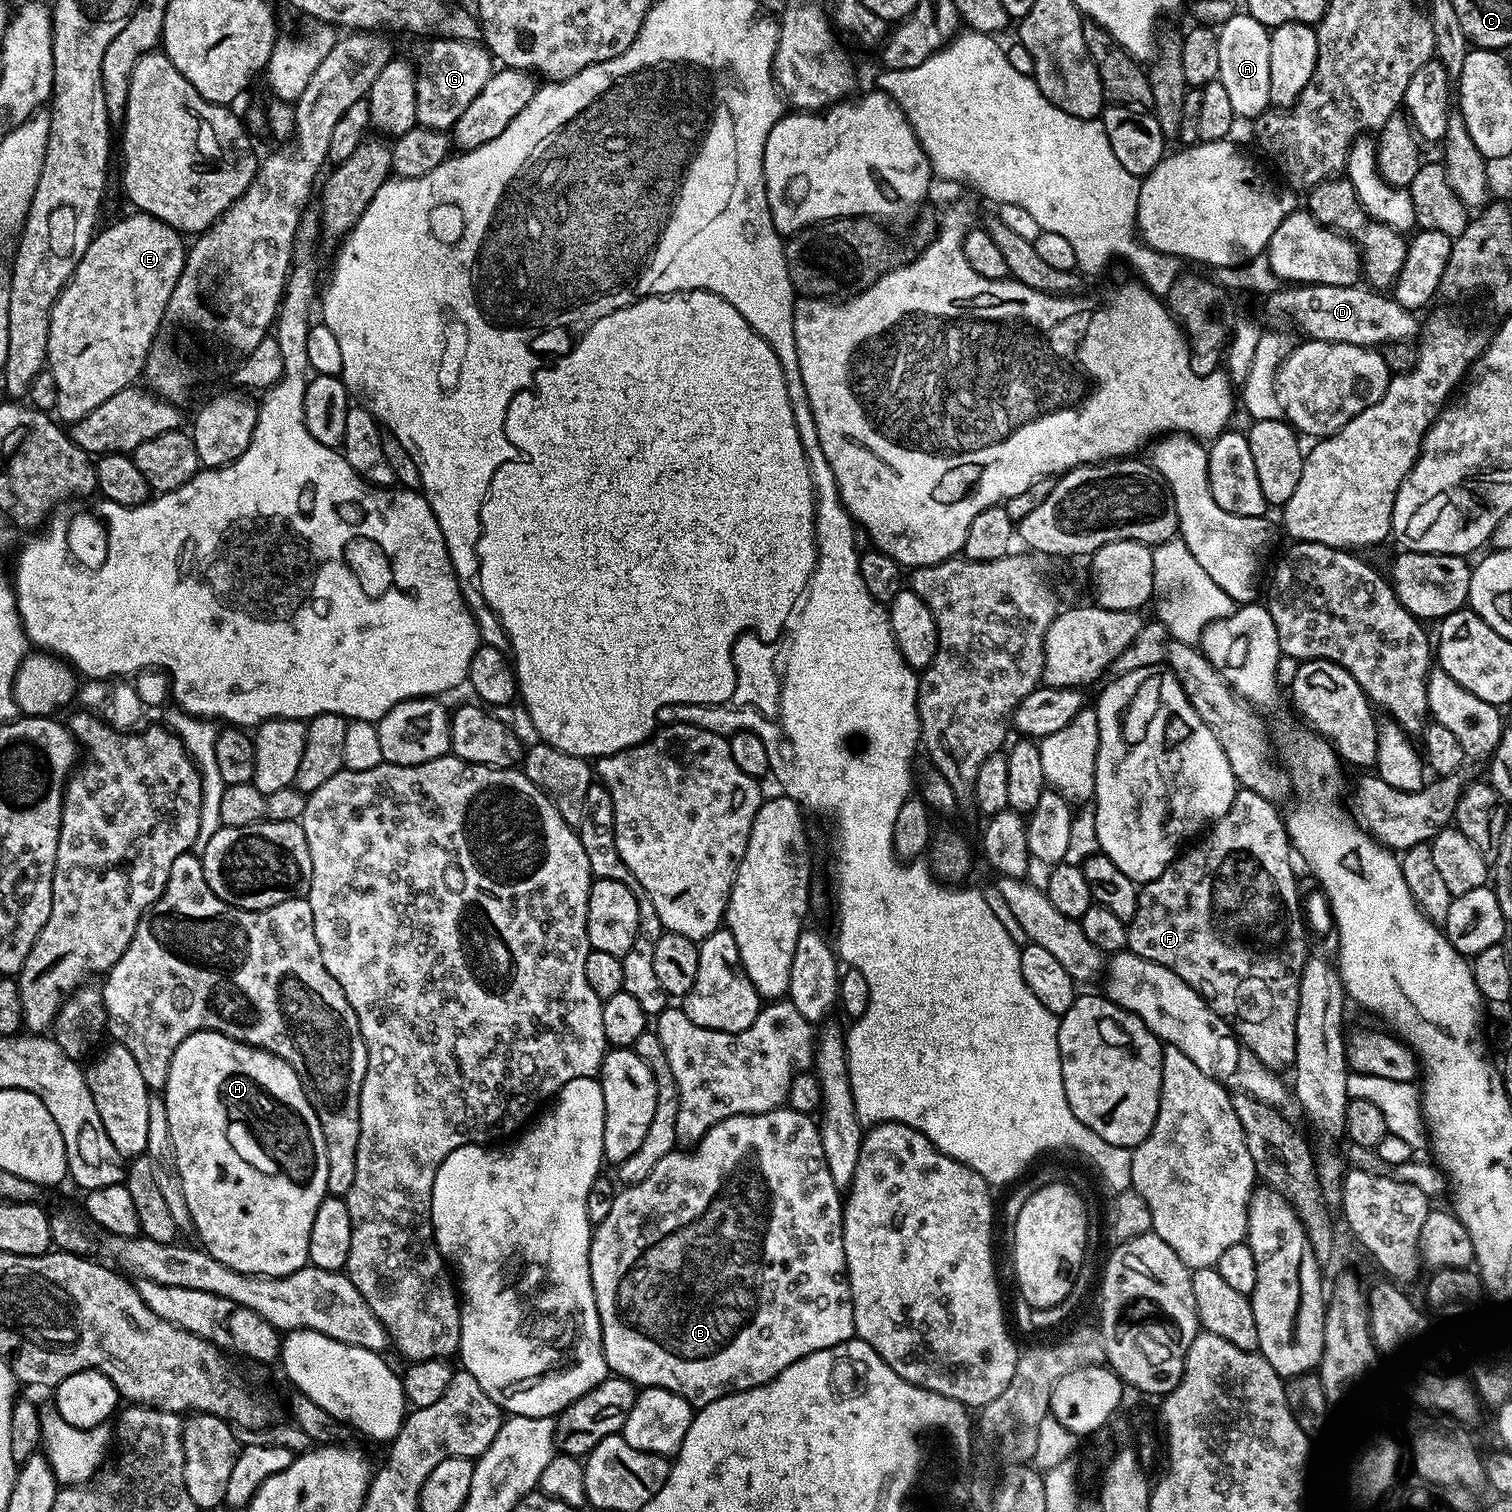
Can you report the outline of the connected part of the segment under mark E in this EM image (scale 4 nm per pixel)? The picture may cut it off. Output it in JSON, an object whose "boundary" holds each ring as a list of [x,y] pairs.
{"boundary":[[[139,210],[133,211],[131,214],[133,216],[128,216],[125,220],[110,225],[109,228],[101,227],[97,231],[96,235],[92,237],[90,246],[86,246],[86,254],[82,254],[82,262],[78,262],[74,274],[68,279],[68,284],[60,291],[60,296],[52,307],[46,368],[47,371],[54,374],[54,382],[58,385],[58,402],[54,409],[55,415],[68,426],[78,423],[82,418],[86,418],[86,414],[90,414],[90,410],[96,409],[97,406],[102,406],[102,402],[106,402],[106,398],[114,398],[114,394],[118,394],[118,390],[131,388],[139,381],[136,379],[141,379],[144,366],[148,362],[148,354],[157,343],[156,335],[160,332],[160,323],[166,320],[168,316],[170,294],[174,294],[174,286],[182,274],[182,266],[186,255],[185,237],[177,232],[175,228],[171,228],[166,222],[162,222],[150,214]]]}

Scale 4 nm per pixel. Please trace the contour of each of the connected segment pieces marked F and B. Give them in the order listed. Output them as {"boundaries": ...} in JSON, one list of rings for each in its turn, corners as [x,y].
{"boundaries":[[[[1240,788],[1230,810],[1226,810],[1226,814],[1222,814],[1222,818],[1218,818],[1215,824],[1211,825],[1207,835],[1200,838],[1205,838],[1205,840],[1197,839],[1191,845],[1193,848],[1189,852],[1181,851],[1172,861],[1172,865],[1166,870],[1162,870],[1162,874],[1158,874],[1158,878],[1154,878],[1140,888],[1138,910],[1134,910],[1134,918],[1128,923],[1127,951],[1174,970],[1174,974],[1178,974],[1178,978],[1182,978],[1182,982],[1186,982],[1192,987],[1203,1000],[1208,1001],[1209,1006],[1219,1016],[1227,1020],[1240,1043],[1245,1044],[1256,1055],[1258,1062],[1262,1062],[1273,1070],[1288,1070],[1296,1063],[1298,986],[1304,964],[1310,955],[1310,949],[1308,949],[1308,932],[1304,929],[1304,916],[1300,913],[1300,892],[1296,889],[1296,872],[1292,869],[1294,849],[1288,838],[1288,825],[1285,817],[1276,808],[1279,807],[1273,801],[1262,798],[1262,794],[1254,794],[1254,790],[1249,788]]],[[[790,1107],[775,1108],[762,1114],[741,1114],[741,1116],[731,1116],[710,1129],[696,1147],[691,1150],[673,1150],[646,1174],[646,1178],[640,1184],[630,1184],[621,1187],[614,1198],[614,1207],[610,1209],[610,1214],[602,1218],[600,1224],[595,1225],[592,1230],[592,1241],[590,1242],[590,1282],[594,1286],[594,1302],[598,1306],[598,1318],[602,1328],[602,1350],[608,1363],[608,1370],[611,1375],[620,1376],[623,1380],[639,1386],[640,1388],[661,1388],[670,1390],[692,1405],[693,1409],[705,1408],[710,1402],[718,1398],[728,1396],[731,1392],[745,1392],[754,1386],[762,1386],[766,1382],[773,1380],[786,1366],[798,1362],[798,1358],[806,1358],[818,1350],[826,1350],[838,1346],[842,1342],[853,1339],[856,1336],[854,1326],[854,1306],[852,1305],[852,1295],[848,1285],[848,1271],[846,1270],[846,1258],[844,1257],[844,1247],[842,1246],[842,1218],[844,1217],[844,1201],[841,1189],[834,1186],[834,1178],[830,1178],[830,1170],[826,1170],[826,1154],[822,1154],[822,1138],[817,1121],[807,1112],[799,1112]]]]}

